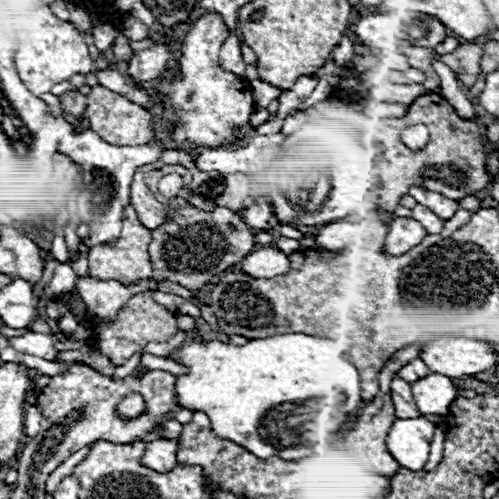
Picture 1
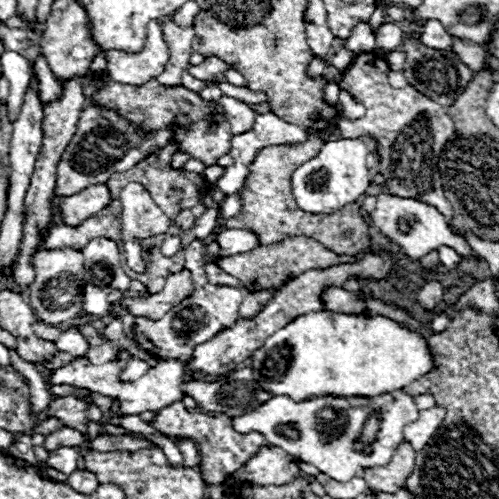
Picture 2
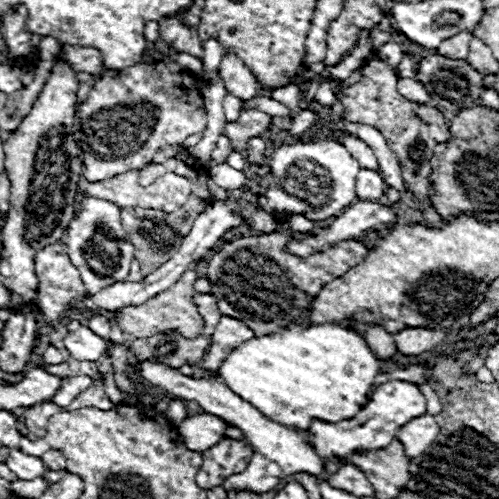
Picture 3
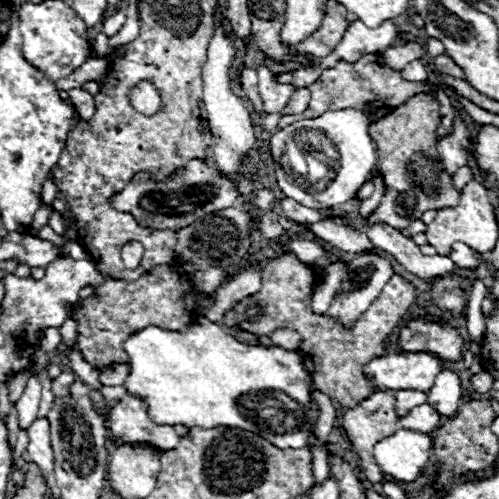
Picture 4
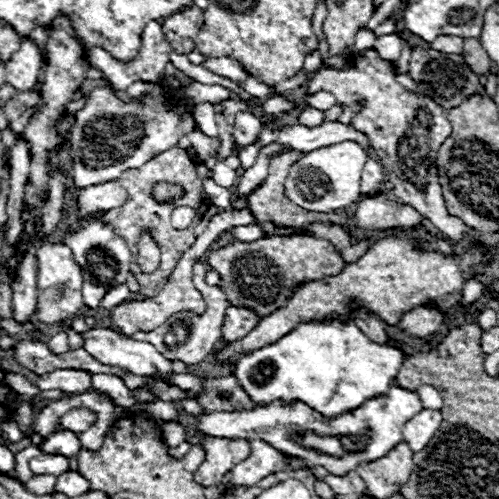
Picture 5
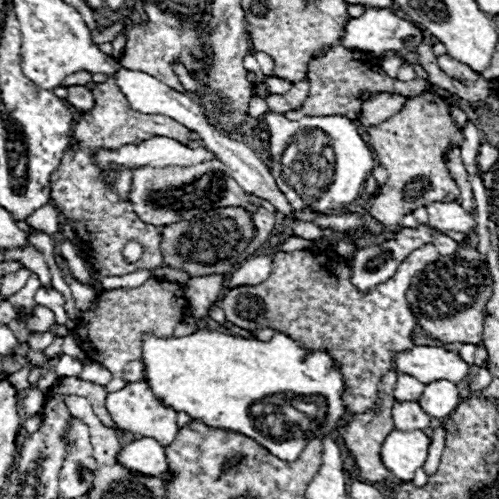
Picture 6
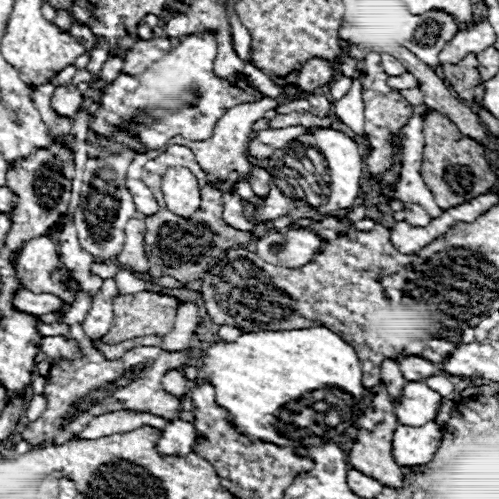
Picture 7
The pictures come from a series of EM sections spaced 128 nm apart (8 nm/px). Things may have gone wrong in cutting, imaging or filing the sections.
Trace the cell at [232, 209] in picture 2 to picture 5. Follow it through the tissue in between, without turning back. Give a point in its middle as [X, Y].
[251, 179]

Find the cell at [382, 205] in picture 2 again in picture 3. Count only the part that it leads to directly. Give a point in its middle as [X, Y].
[366, 216]

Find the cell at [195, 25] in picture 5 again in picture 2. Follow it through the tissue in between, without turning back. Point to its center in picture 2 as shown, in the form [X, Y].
[179, 40]

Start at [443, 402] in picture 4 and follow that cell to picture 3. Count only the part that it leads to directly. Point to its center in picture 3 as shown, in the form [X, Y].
[393, 404]

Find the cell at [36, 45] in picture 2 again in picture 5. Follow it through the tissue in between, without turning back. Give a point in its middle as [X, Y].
[7, 40]

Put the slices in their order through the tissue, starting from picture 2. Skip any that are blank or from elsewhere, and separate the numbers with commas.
2, 5, 3, 7, 1, 6, 4

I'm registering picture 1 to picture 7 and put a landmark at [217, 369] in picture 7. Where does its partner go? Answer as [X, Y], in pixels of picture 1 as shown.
[216, 375]

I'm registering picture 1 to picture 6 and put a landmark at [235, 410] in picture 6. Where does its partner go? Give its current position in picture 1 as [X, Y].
[234, 416]

